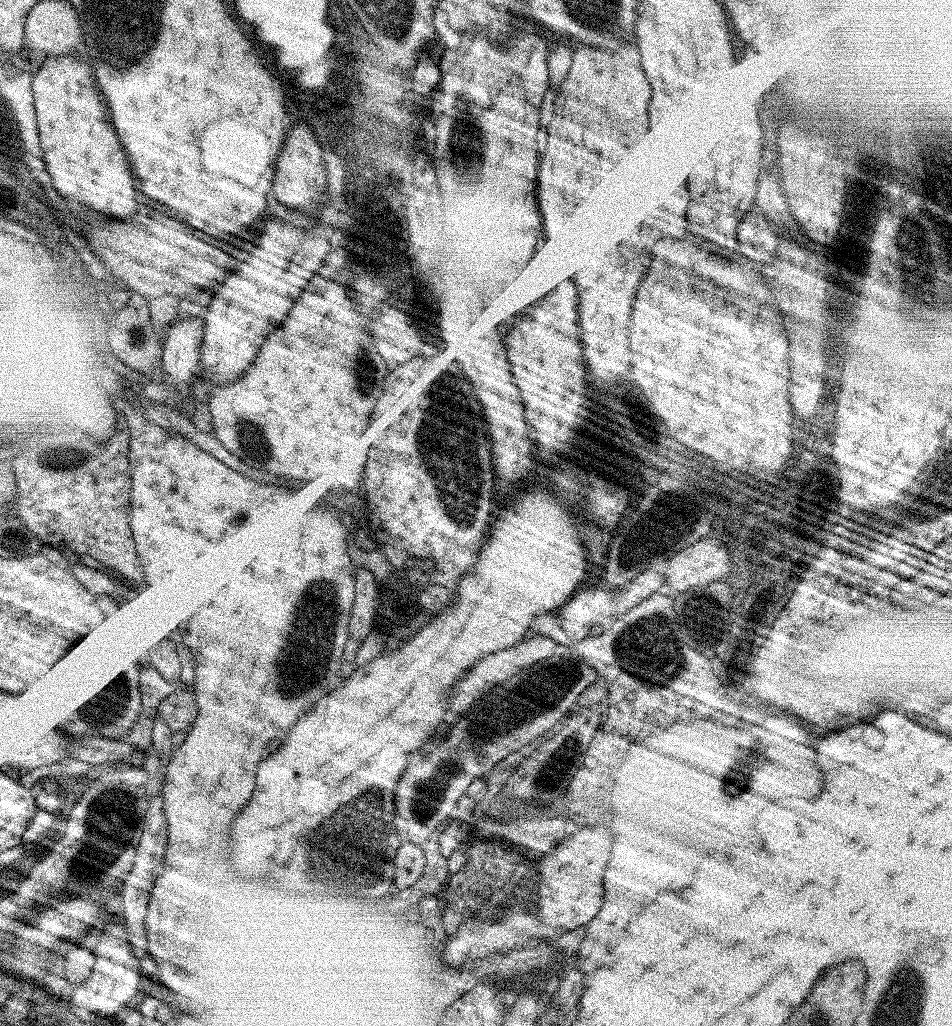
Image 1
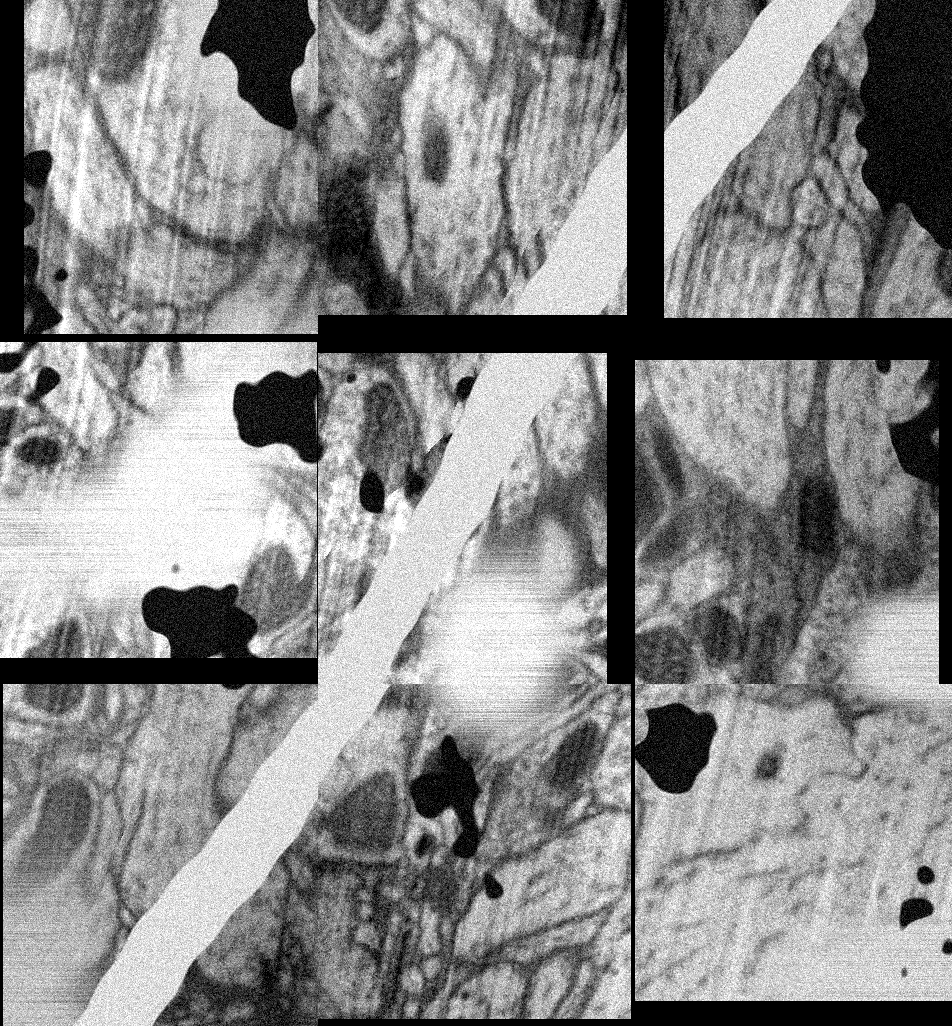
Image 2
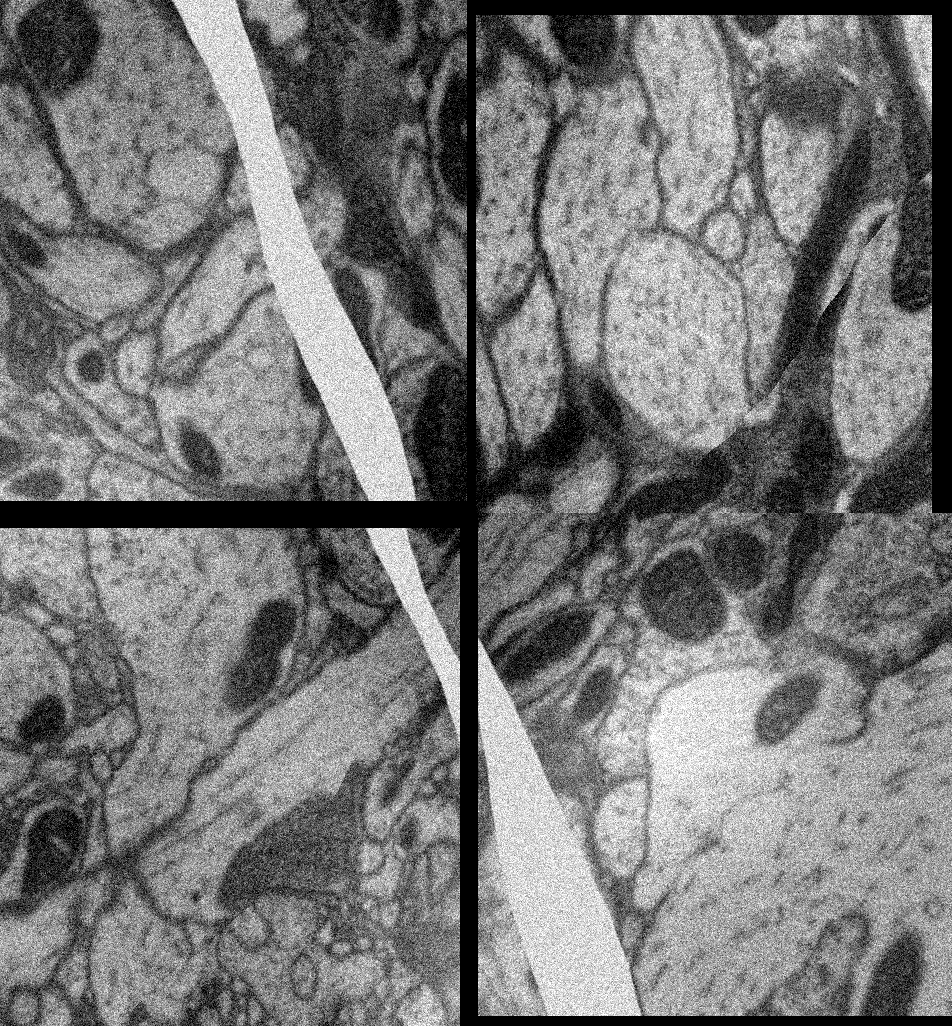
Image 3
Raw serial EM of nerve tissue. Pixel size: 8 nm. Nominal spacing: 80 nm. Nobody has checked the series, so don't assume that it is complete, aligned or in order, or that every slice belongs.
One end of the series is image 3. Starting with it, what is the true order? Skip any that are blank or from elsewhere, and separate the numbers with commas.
3, 1, 2

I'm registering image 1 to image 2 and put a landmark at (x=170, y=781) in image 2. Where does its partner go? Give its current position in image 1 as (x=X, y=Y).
(x=195, y=827)

